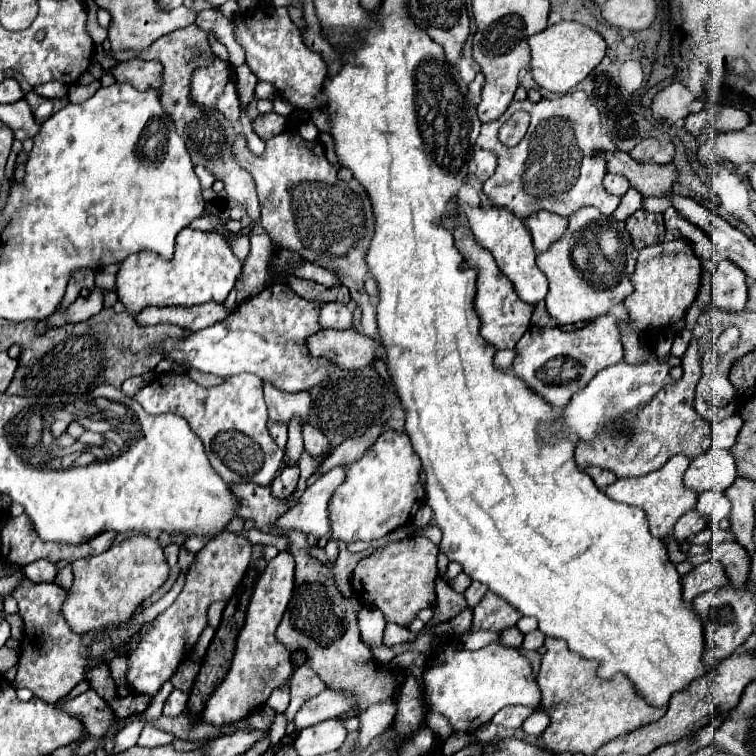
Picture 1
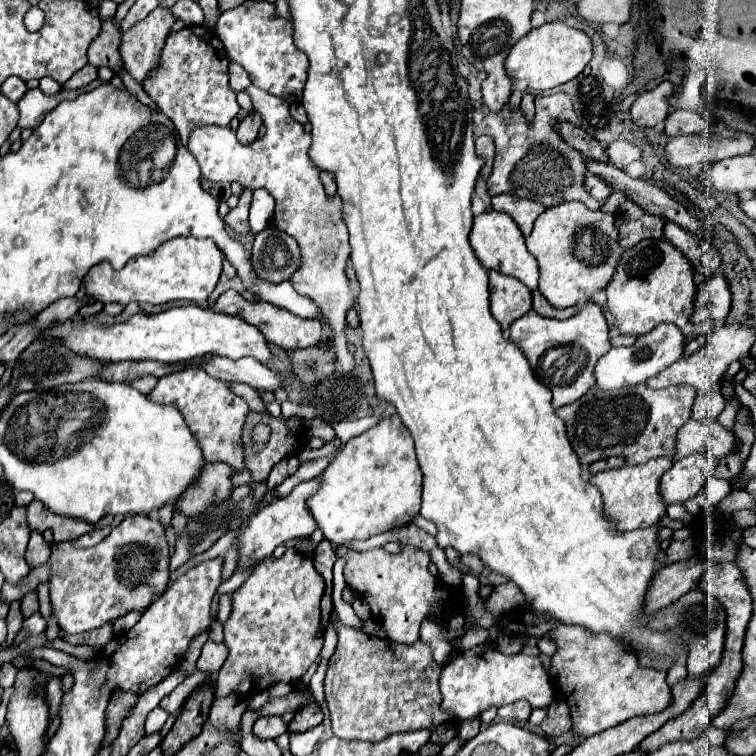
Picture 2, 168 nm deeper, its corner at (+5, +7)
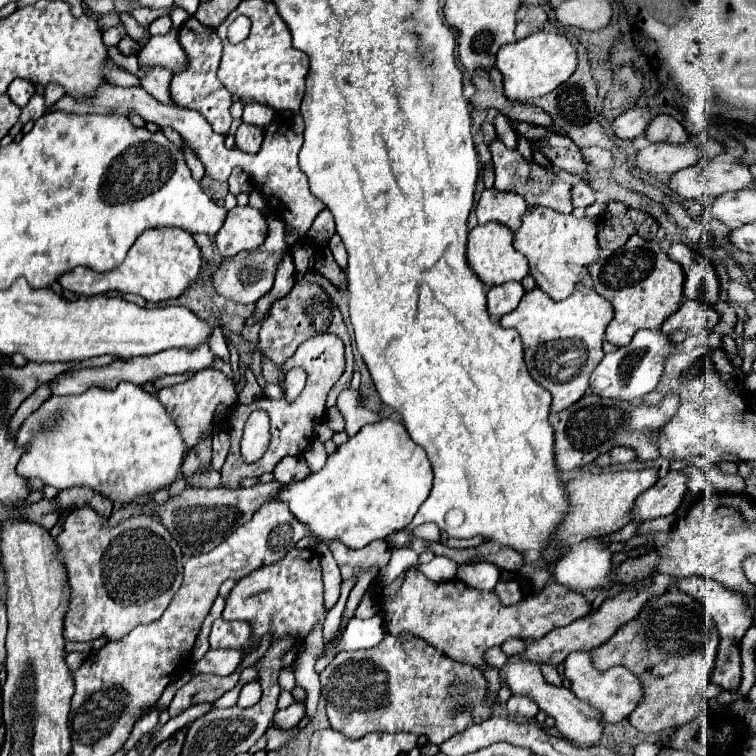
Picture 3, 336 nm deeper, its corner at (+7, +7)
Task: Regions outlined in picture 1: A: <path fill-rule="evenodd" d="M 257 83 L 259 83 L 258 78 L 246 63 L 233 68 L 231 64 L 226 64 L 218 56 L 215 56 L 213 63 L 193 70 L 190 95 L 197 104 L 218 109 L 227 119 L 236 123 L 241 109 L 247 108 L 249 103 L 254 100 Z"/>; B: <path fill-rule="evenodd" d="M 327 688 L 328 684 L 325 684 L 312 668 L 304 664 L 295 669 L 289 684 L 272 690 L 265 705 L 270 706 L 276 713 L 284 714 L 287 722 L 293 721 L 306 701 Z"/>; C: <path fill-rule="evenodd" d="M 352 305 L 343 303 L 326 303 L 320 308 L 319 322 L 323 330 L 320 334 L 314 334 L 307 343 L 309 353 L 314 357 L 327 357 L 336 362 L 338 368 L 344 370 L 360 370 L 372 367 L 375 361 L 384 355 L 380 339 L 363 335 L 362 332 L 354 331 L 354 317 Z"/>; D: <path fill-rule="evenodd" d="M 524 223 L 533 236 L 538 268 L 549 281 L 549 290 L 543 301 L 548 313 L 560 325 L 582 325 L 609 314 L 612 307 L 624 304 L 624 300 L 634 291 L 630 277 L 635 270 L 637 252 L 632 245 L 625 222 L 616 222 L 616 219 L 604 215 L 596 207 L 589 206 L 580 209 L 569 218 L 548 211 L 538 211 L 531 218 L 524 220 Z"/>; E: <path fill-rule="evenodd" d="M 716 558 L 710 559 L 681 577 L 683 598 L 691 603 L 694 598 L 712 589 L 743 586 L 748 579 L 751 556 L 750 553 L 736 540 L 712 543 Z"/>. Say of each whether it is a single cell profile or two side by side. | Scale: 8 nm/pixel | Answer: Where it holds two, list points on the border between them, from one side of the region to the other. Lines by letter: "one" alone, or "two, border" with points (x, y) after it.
A: two, border (234, 68), (232, 74), (234, 87), (241, 108)
B: two, border (289, 684), (290, 700), (283, 713)
C: two, border (323, 328), (338, 330), (353, 330)
D: two, border (568, 218), (567, 228), (563, 237), (556, 240), (545, 251), (537, 254)
E: two, border (714, 558), (723, 567), (730, 580), (730, 584)

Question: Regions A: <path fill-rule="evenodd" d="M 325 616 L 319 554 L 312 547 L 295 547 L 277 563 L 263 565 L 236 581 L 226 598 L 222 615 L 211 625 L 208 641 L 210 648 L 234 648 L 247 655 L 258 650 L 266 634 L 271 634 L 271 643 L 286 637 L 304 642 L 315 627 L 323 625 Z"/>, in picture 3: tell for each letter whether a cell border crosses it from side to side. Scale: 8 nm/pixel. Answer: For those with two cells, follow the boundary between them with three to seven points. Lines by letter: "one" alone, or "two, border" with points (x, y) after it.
A: two, border (220, 617), (225, 620), (243, 620), (248, 623), (249, 642), (242, 651)

